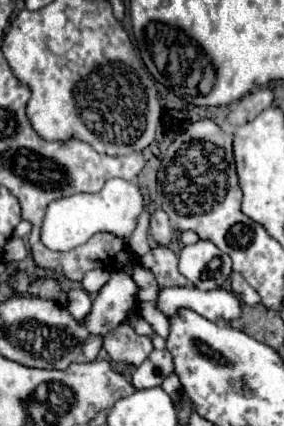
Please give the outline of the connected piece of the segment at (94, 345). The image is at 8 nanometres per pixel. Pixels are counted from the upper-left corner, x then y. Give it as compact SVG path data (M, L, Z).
M91 337L91 339L83 345L83 355L85 355L87 359L95 359L97 353L99 353L99 349L101 349L101 337Z

